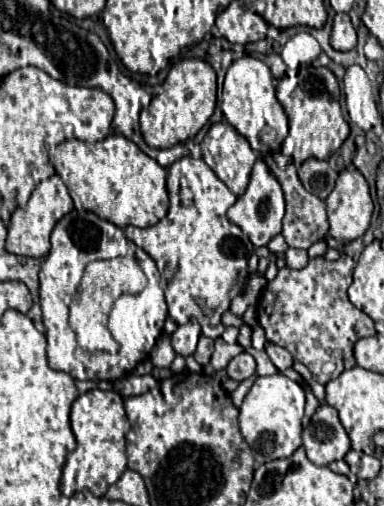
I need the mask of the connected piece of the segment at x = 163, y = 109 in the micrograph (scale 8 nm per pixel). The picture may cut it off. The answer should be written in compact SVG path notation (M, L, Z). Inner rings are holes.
M190 58L176 62L166 80L164 92L154 96L148 106L148 118L142 118L142 136L152 148L170 148L194 138L198 130L210 120L216 108L216 72L204 60Z

